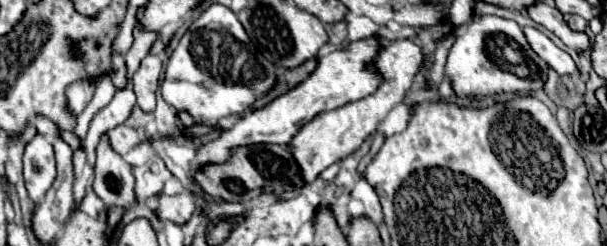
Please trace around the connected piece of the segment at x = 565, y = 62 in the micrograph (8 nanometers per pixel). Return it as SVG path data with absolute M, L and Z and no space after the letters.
M525 27L523 33L525 33L531 49L533 49L551 69L555 69L559 75L571 75L571 73L577 71L575 61L571 59L571 55L565 53L563 49L559 49L545 33L541 33L541 31L535 29L535 27Z

